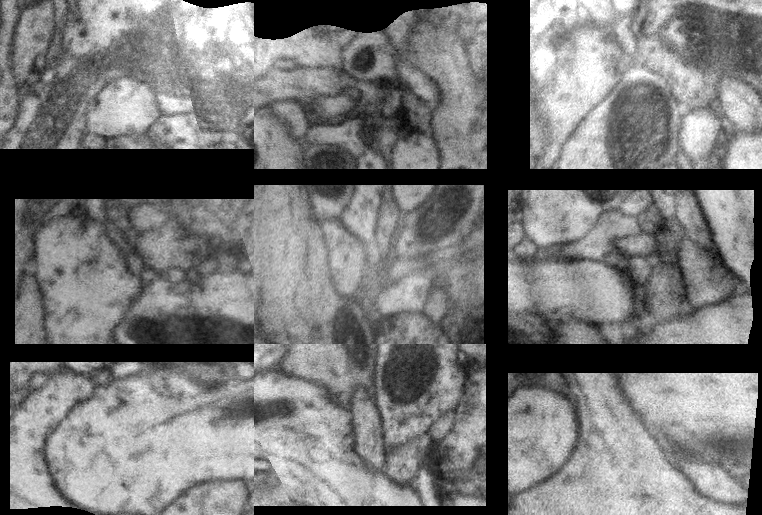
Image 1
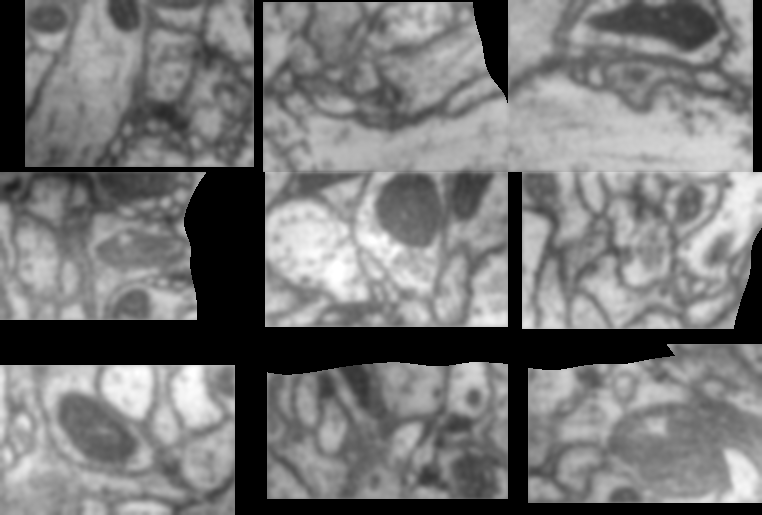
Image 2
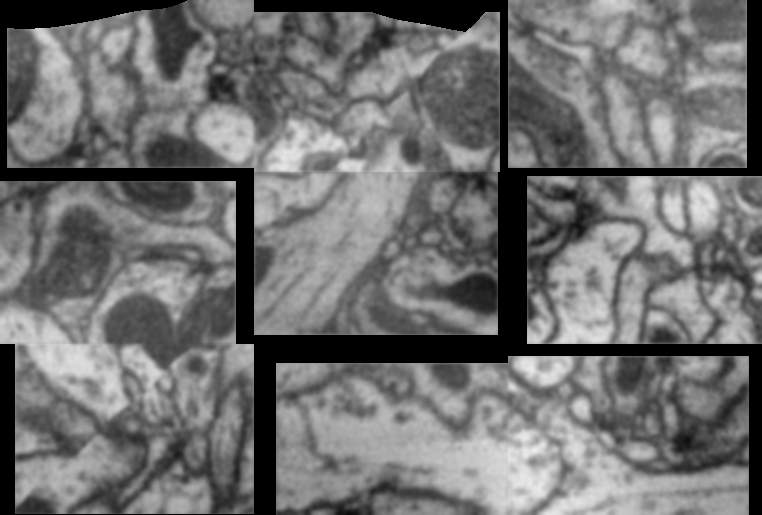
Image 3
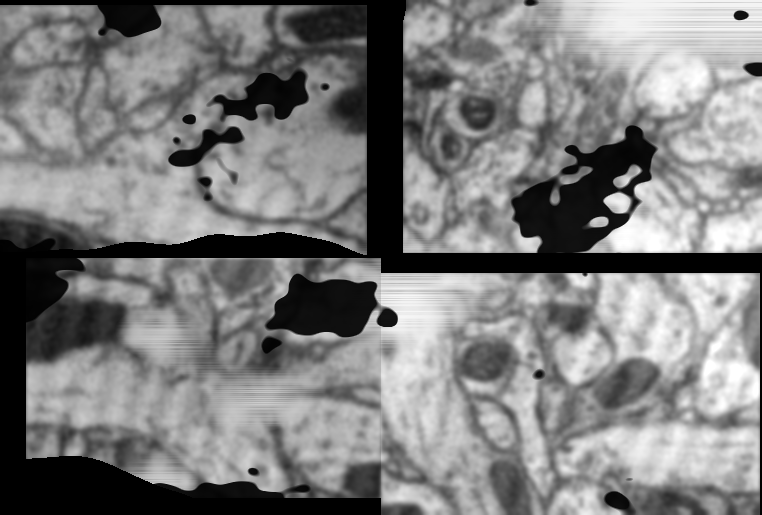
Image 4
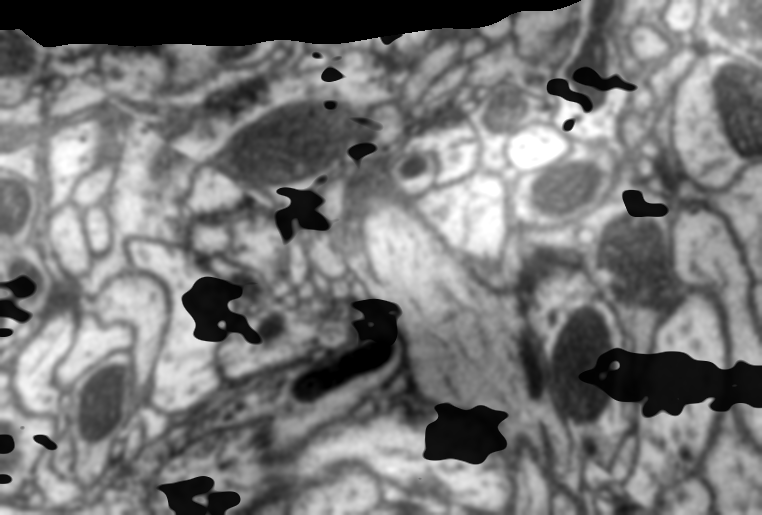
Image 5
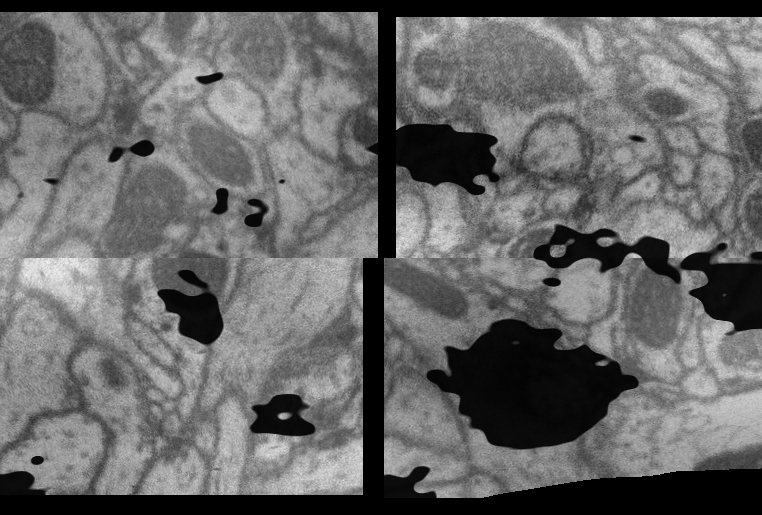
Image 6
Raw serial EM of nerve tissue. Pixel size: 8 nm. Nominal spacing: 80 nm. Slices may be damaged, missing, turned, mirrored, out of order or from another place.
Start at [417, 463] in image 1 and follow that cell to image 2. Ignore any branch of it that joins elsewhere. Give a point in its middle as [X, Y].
[417, 312]

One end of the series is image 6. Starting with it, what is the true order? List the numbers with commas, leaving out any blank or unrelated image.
6, 5, 3, 2, 1, 4

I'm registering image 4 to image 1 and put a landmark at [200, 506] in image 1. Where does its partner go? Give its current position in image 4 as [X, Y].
[361, 210]

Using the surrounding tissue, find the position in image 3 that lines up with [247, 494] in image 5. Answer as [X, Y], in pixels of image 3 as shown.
[494, 484]

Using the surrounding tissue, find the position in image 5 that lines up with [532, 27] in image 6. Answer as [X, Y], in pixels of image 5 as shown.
[271, 113]

